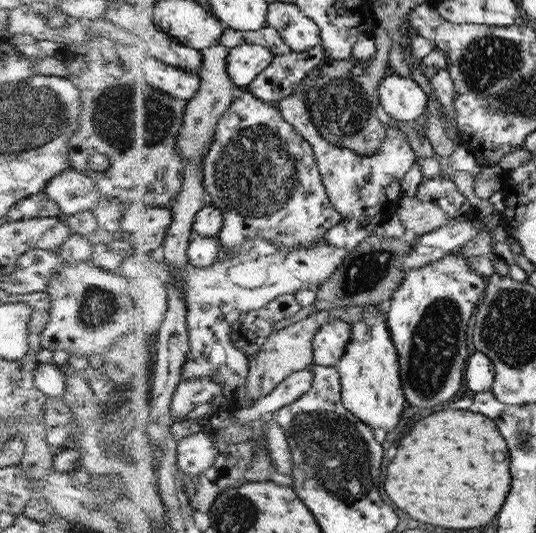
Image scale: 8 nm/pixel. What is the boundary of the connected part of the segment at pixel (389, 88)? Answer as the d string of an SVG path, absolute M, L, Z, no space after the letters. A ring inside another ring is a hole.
M398 74L384 77L379 86L382 99L381 112L397 121L411 122L419 118L427 107L428 97L415 80Z

